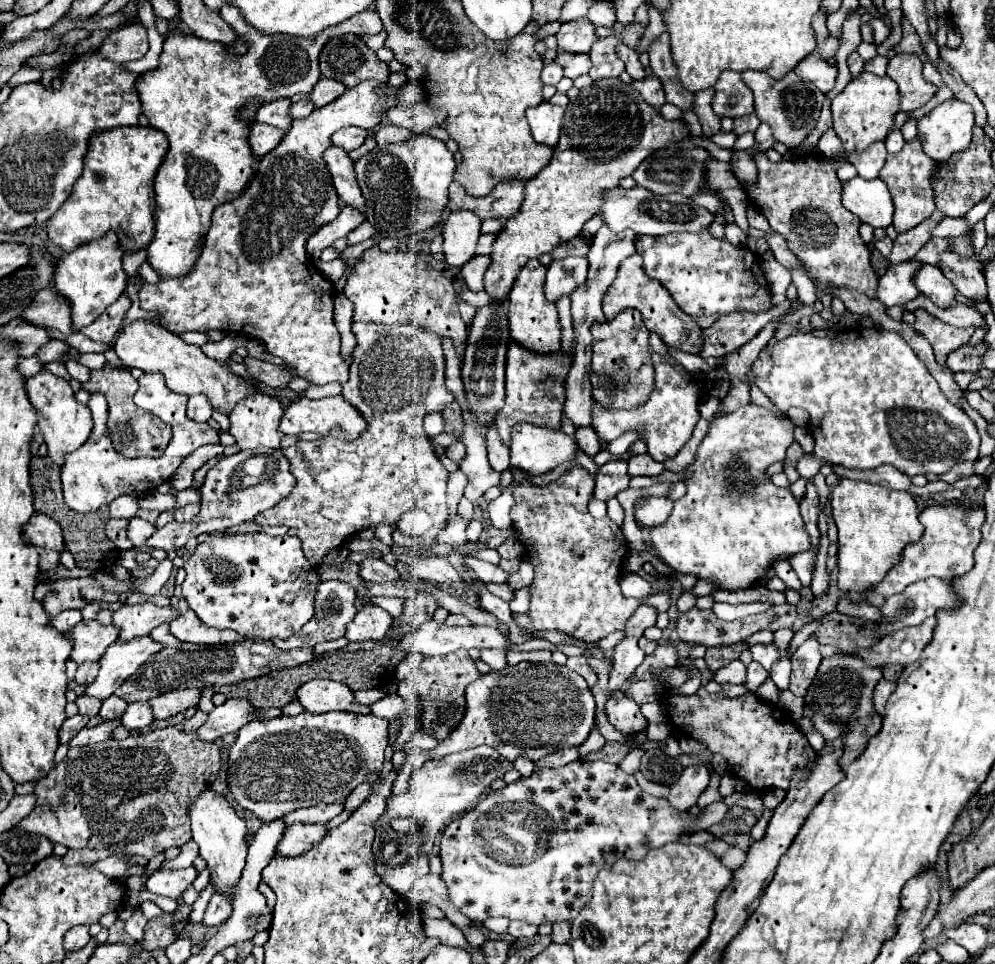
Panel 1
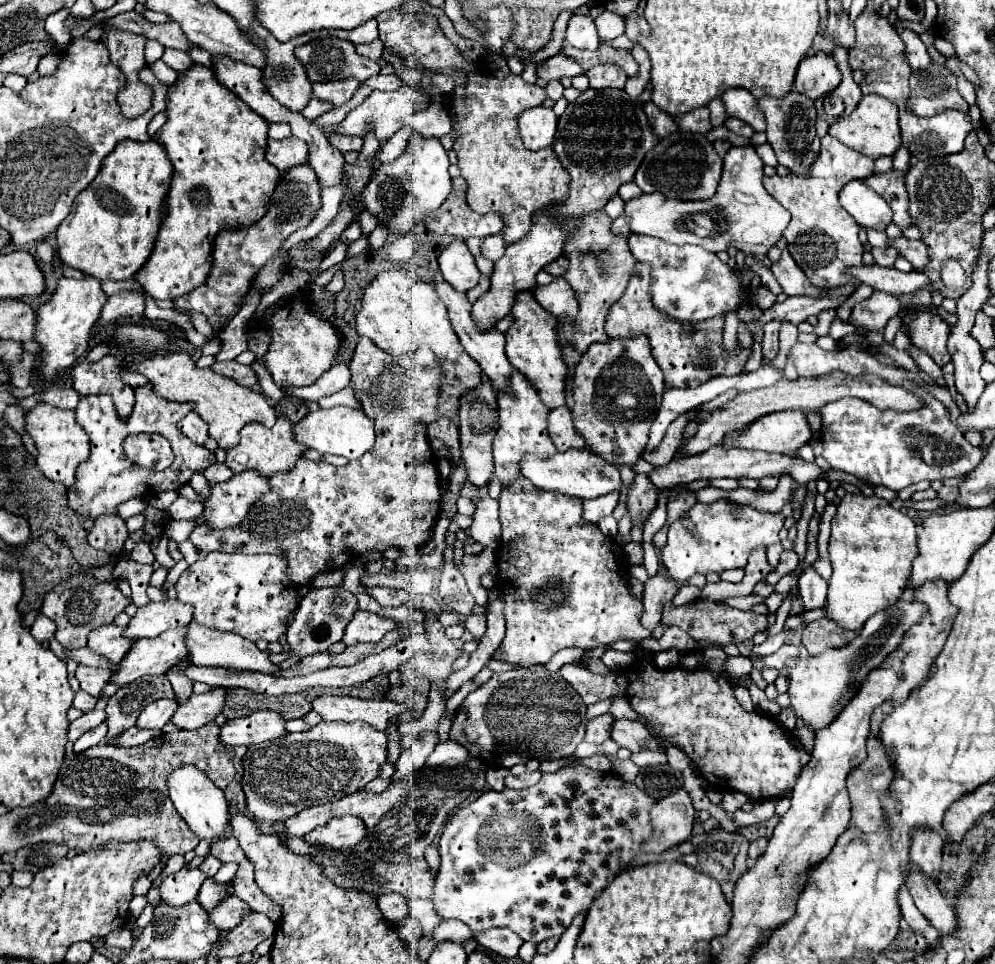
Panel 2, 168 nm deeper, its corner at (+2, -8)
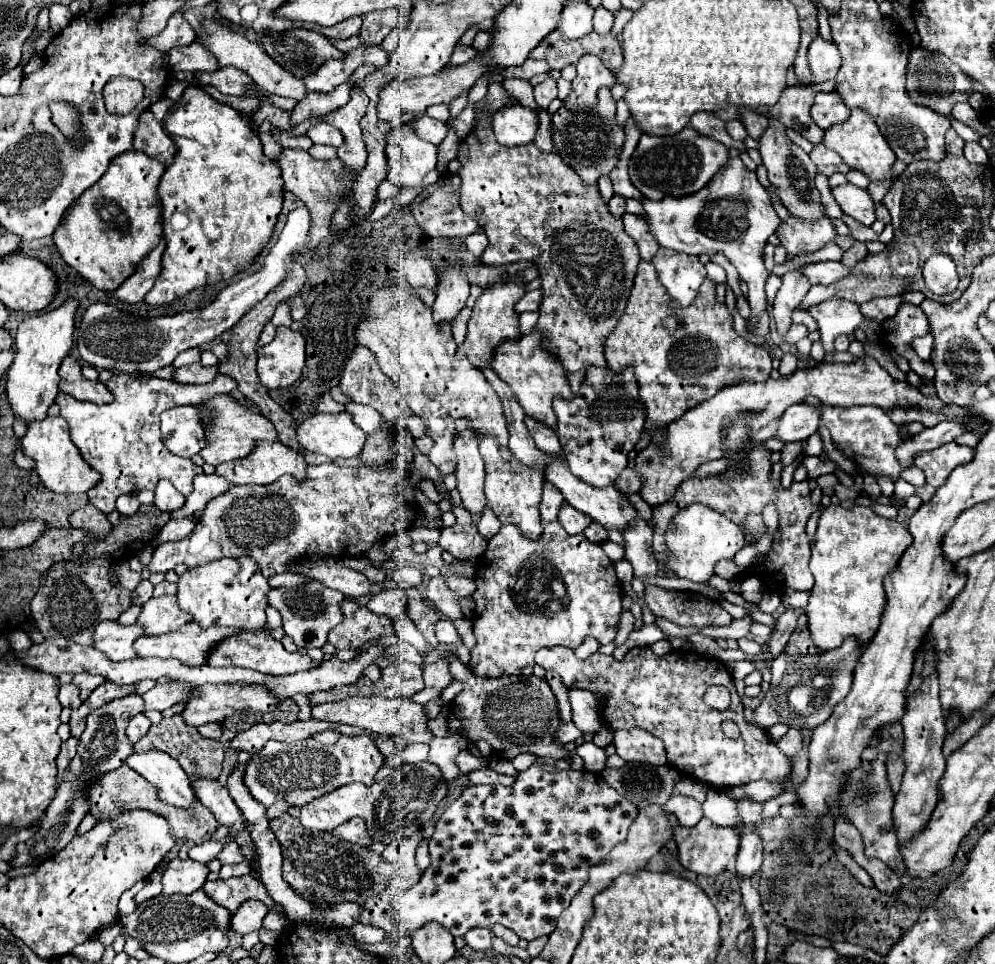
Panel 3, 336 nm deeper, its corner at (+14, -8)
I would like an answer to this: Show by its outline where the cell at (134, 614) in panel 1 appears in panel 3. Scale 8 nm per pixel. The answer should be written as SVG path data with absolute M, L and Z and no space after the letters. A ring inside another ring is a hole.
M164 595L164 597L148 599L142 605L142 613L136 623L144 627L146 635L162 635L176 631L190 619L192 617L178 607L174 595Z

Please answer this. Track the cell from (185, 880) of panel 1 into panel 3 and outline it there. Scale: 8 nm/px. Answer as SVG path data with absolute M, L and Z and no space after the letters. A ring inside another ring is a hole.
M172 859L162 875L162 887L164 895L174 895L174 893L194 893L202 887L206 881L208 867L192 861L192 859Z

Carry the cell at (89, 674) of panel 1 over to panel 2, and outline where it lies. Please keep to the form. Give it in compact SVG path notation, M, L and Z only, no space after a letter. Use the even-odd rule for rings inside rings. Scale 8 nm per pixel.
M92 667L76 669L76 679L80 681L80 687L94 697L98 697L102 693L102 689L110 683L110 677L112 677L112 673L108 669L92 669Z

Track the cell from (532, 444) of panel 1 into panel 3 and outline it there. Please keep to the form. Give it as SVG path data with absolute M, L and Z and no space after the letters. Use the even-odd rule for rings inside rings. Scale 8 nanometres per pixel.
M552 461L548 467L546 467L546 481L550 481L566 499L566 503L570 503L574 509L590 515L594 521L602 523L604 527L614 527L614 529L622 529L626 527L632 519L634 519L634 507L626 501L626 497L622 493L616 491L614 485L608 485L608 487L594 487L594 485L586 485L584 481L578 481L578 477L574 477L570 473L570 467L566 465L566 461Z

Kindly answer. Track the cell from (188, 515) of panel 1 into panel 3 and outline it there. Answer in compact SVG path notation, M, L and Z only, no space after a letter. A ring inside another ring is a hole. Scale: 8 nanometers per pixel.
M160 481L158 487L156 487L156 499L154 499L154 505L160 509L160 511L176 511L176 509L182 509L184 507L184 495L178 493L174 489L174 485L170 481Z

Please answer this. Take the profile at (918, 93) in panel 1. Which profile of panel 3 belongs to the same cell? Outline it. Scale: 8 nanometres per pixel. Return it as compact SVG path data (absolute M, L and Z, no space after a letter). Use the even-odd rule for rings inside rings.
M922 47L912 49L910 53L910 63L908 63L908 73L906 73L906 83L908 85L908 95L912 97L914 103L924 105L928 109L934 109L936 113L942 113L944 117L948 117L950 121L954 121L952 117L952 107L958 101L966 101L968 95L974 91L970 85L970 77L962 73L962 69L958 69L958 65L954 65L950 59L946 59L942 53L930 53Z

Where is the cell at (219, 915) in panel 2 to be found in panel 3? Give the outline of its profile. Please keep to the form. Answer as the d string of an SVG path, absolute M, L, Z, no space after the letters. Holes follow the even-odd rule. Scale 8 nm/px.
M244 901L232 915L230 915L230 931L246 935L250 931L258 931L262 927L262 919L266 915L266 905L262 901Z

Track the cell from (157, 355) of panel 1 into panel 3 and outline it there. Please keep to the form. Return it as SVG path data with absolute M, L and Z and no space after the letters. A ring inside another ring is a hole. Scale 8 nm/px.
M228 393L214 395L206 401L202 401L198 407L200 407L204 425L206 425L206 449L202 449L200 455L210 465L220 465L224 461L246 457L252 451L254 441L258 441L258 439L268 439L268 441L278 439L274 425L264 415L260 415L260 413L256 415L250 407L242 405Z

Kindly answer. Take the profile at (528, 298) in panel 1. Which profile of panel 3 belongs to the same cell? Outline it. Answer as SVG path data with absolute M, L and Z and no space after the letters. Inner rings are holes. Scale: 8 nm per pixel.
M532 329L528 335L522 335L518 341L502 341L498 349L494 349L492 357L492 369L498 373L502 381L506 381L512 391L518 397L518 403L522 405L524 413L528 417L534 417L548 427L556 427L556 413L552 409L552 399L556 395L570 399L572 389L566 381L566 371L562 369L562 363L542 345L542 335Z

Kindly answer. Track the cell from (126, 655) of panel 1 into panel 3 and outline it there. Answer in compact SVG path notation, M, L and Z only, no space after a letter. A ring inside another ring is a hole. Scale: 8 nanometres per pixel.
M186 623L180 629L156 637L138 637L134 641L134 649L138 657L162 657L162 659L178 659L184 665L202 665L206 663L208 651L222 637L238 633L238 629L226 627L208 627L202 629L196 623Z

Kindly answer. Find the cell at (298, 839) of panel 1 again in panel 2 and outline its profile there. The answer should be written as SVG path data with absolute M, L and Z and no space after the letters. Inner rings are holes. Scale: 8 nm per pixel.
M346 815L346 817L338 817L338 821L332 821L330 825L318 827L312 833L306 835L306 843L314 845L320 843L324 847L332 847L332 849L342 849L342 847L354 847L360 841L366 839L366 825L360 817L356 815Z

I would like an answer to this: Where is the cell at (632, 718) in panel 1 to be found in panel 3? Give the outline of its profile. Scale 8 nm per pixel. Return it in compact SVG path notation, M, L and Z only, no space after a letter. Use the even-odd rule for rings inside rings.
M618 729L614 731L612 743L616 753L626 761L640 761L656 767L666 765L664 743L658 741L658 737L652 737L652 733L642 729Z

